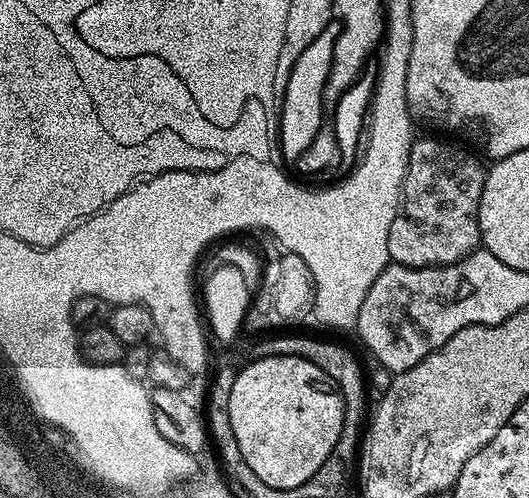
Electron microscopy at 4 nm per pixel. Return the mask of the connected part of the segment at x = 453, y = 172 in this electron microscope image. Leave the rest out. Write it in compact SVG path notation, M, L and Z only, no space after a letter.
M425 136L414 139L409 151L409 161L405 171L405 184L401 188L401 206L397 217L391 222L391 234L387 238L387 250L392 263L408 268L437 268L441 264L454 264L472 252L478 251L481 244L479 230L479 198L483 194L486 165L480 164L469 152L432 140Z

